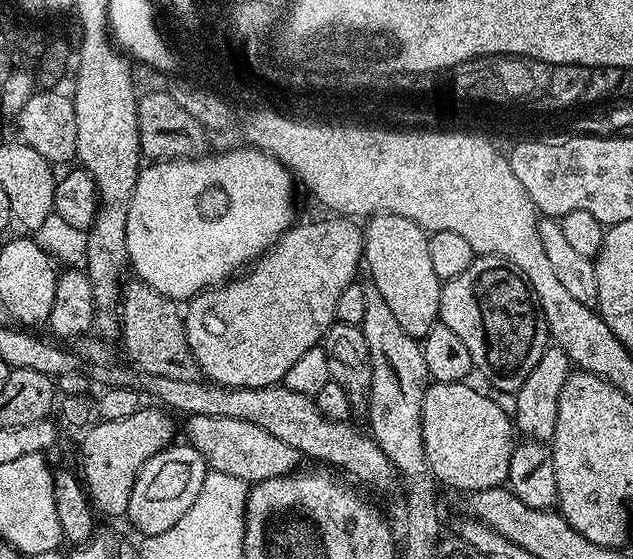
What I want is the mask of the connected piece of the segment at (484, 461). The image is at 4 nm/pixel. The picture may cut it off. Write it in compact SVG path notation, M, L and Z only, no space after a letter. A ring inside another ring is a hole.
M431 382L426 389L422 402L422 436L424 437L424 453L428 457L428 465L435 480L446 487L455 487L461 493L483 491L503 486L508 480L508 469L512 461L512 453L516 446L516 428L511 416L494 399L489 399L482 391L469 387L469 382L435 383Z

